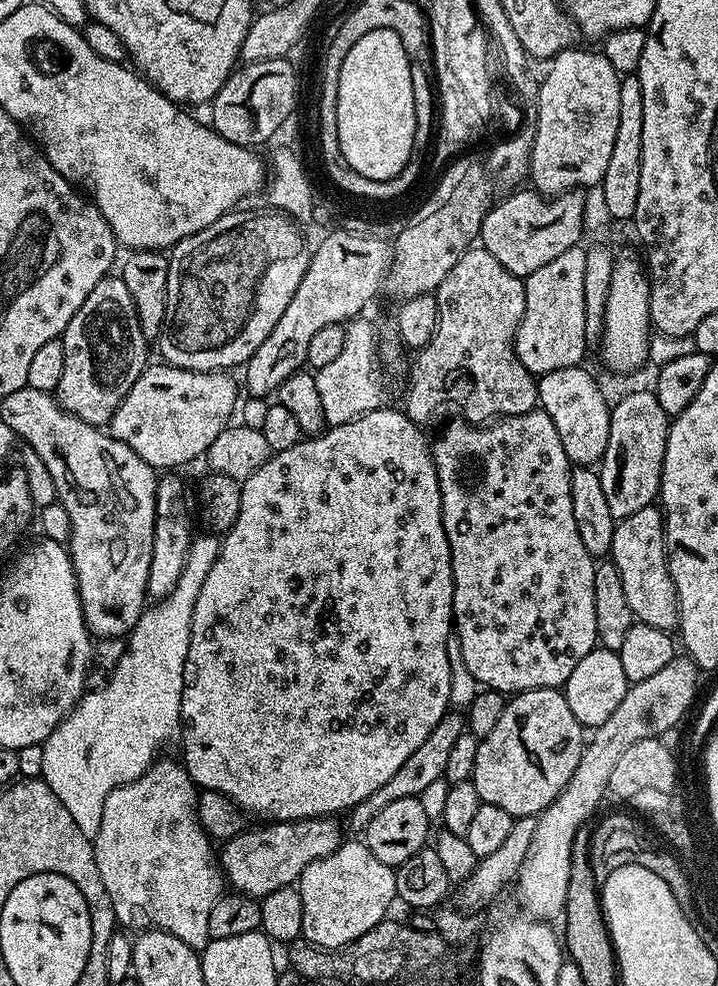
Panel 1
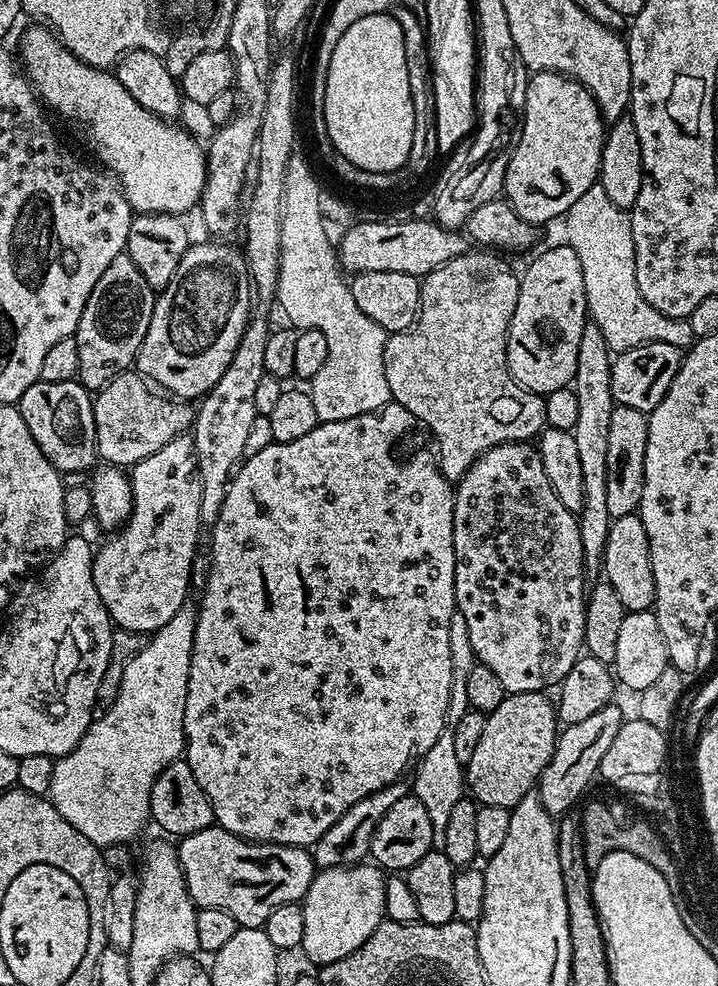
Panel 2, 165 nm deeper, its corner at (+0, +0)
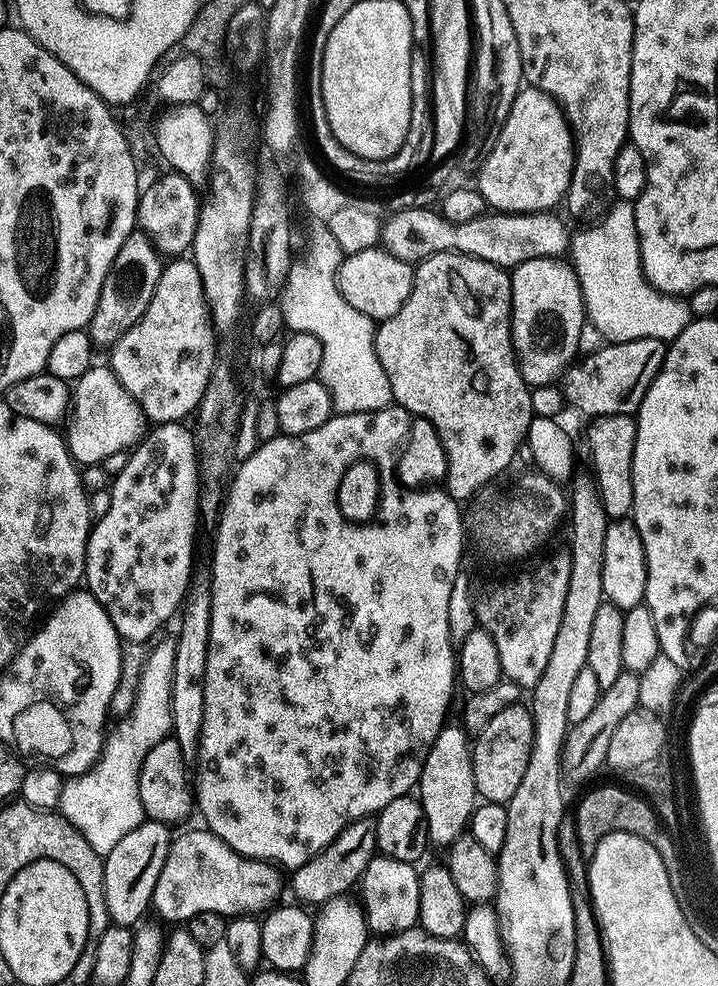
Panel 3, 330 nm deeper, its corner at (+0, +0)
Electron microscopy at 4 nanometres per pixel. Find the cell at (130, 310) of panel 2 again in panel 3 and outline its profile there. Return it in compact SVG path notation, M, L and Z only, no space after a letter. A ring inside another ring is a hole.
M134 230L122 242L122 250L118 250L118 258L110 266L106 274L106 282L102 282L102 294L98 298L98 306L92 315L90 335L93 345L111 346L116 340L146 314L146 306L150 306L150 298L154 298L154 290L158 286L158 278L164 273L161 253L143 230Z

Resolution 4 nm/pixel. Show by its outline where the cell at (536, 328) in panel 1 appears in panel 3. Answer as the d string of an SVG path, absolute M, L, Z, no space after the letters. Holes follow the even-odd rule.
M531 258L521 264L515 265L511 269L512 277L512 351L516 353L516 365L522 374L522 378L530 386L535 385L555 385L557 381L563 377L568 371L570 365L577 359L580 348L580 335L584 332L584 324L586 328L586 313L584 311L584 296L580 293L580 283L576 277L576 270L571 263L563 262L558 258Z

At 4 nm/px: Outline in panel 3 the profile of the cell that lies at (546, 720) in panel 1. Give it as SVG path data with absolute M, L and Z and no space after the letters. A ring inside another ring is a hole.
M524 702L506 706L506 710L500 711L480 732L475 733L472 765L477 797L490 804L507 805L508 800L514 798L514 790L518 790L522 782L522 774L526 774L533 746L532 709Z

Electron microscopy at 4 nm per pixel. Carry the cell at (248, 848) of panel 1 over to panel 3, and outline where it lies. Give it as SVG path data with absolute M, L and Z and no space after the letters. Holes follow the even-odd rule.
M184 832L181 836L179 833L166 854L162 874L158 874L151 911L157 912L161 921L180 922L194 918L194 914L199 912L217 912L226 918L233 917L237 912L260 914L279 901L276 899L280 896L280 875L282 872L277 865L239 856L212 832Z

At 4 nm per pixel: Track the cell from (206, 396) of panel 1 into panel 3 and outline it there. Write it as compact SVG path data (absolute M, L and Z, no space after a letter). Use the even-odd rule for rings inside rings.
M93 363L71 385L70 407L66 417L66 443L68 452L77 465L101 464L108 462L111 456L119 452L127 453L129 449L140 443L145 435L146 417L138 406L136 399L129 394L126 386L118 382L111 367Z

